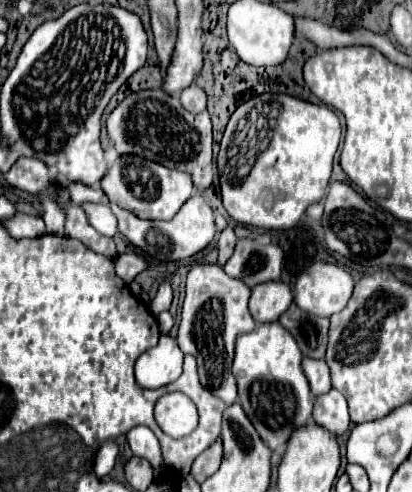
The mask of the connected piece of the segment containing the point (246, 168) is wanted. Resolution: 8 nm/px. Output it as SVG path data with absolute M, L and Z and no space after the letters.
M269 92L253 96L247 102L243 102L229 118L229 124L221 140L221 150L217 156L223 206L227 214L239 224L257 226L265 230L293 228L305 214L307 206L325 198L339 138L341 138L339 118L327 106L317 106L301 98Z

